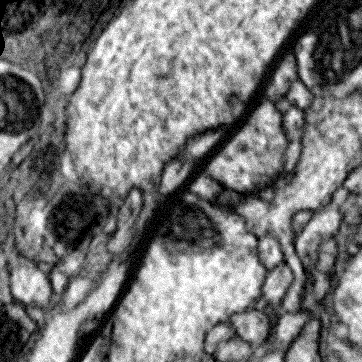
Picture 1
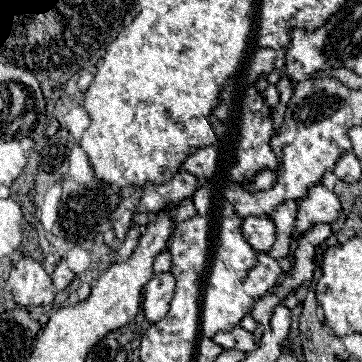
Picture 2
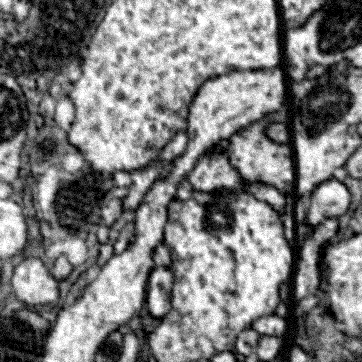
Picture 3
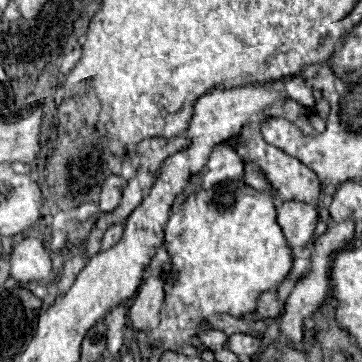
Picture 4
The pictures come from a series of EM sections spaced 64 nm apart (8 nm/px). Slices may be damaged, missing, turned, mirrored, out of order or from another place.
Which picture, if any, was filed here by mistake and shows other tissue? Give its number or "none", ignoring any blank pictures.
none

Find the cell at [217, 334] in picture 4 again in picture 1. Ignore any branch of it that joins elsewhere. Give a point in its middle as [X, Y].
[223, 333]

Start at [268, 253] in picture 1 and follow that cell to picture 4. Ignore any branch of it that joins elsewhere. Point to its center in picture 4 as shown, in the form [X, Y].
[298, 221]

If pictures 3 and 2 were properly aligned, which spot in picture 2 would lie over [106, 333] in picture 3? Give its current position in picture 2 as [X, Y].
[98, 339]

